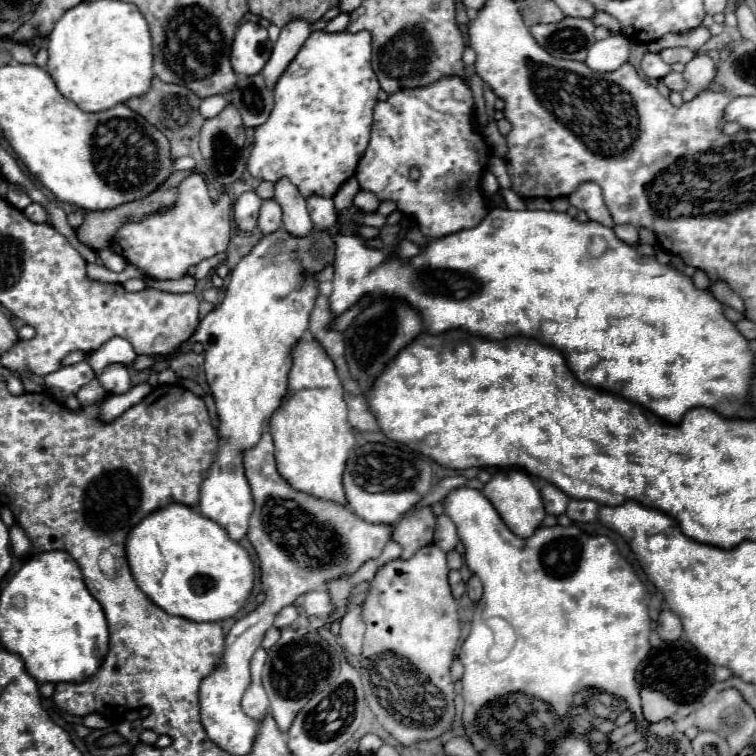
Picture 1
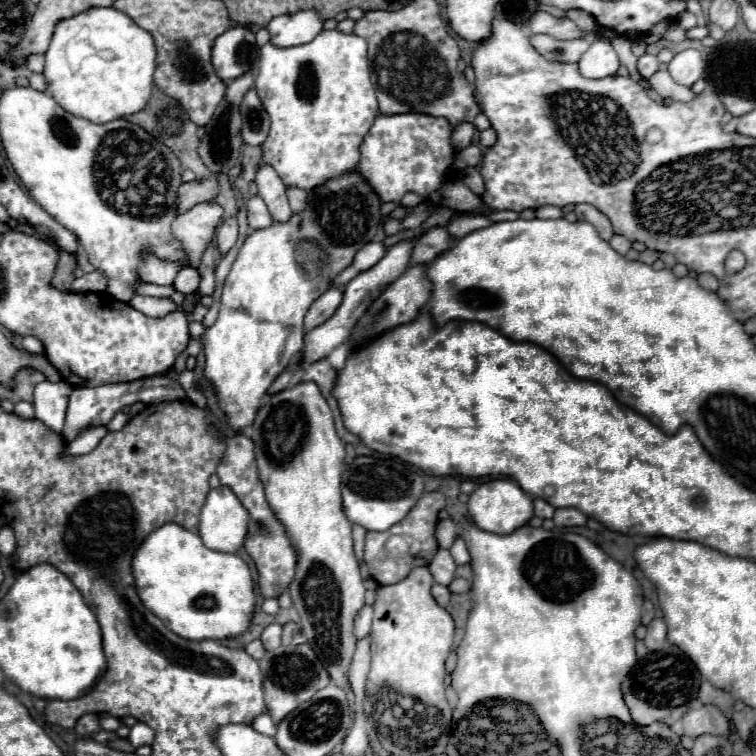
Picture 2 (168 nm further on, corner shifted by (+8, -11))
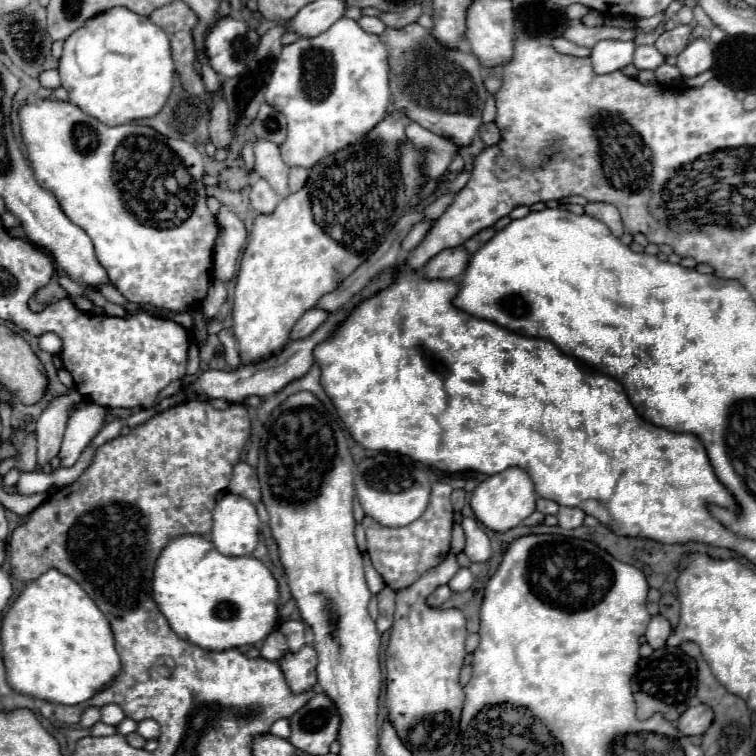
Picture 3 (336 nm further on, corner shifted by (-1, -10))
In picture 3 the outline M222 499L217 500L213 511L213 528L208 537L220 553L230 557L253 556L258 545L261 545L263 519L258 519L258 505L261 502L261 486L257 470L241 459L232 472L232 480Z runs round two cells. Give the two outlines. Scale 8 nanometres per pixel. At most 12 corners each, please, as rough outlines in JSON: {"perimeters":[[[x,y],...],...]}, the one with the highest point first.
{"perimeters":[[[241,459],[226,490],[261,502],[257,470]],[[230,492],[217,500],[208,537],[220,553],[253,556],[258,505]]]}

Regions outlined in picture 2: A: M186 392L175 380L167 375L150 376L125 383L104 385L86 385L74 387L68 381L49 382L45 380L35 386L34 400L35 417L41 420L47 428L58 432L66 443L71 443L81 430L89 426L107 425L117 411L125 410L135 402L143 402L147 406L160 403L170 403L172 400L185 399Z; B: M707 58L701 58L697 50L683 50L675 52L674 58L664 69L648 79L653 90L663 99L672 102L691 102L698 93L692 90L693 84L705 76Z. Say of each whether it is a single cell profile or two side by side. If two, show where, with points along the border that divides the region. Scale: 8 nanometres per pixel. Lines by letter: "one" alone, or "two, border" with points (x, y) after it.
A: two, border (74, 387), (68, 397), (64, 424), (60, 429), (60, 433)
B: two, border (663, 69), (678, 83), (691, 87)

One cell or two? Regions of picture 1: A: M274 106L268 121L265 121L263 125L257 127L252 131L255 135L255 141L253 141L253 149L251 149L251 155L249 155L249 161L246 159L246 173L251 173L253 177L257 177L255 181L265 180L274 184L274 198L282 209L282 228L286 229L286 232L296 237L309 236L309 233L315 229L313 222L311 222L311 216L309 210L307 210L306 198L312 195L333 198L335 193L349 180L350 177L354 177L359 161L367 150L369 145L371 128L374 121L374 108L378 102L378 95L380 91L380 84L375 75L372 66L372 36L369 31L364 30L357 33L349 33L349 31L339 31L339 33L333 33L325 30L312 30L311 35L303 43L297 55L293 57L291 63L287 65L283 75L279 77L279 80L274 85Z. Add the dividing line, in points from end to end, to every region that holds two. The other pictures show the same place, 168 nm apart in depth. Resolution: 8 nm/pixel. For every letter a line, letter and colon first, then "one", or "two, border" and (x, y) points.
A: two, border (274, 184), (282, 176), (286, 176), (300, 194), (306, 197)

